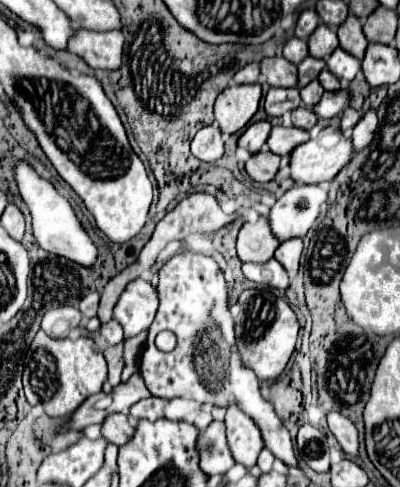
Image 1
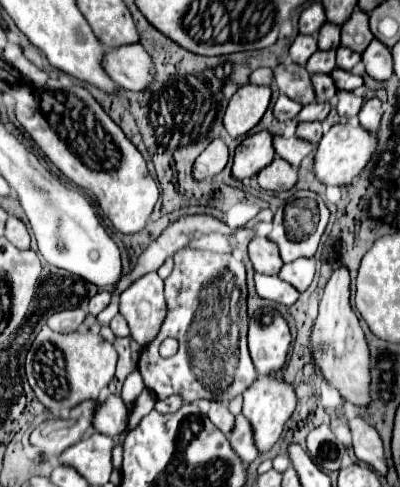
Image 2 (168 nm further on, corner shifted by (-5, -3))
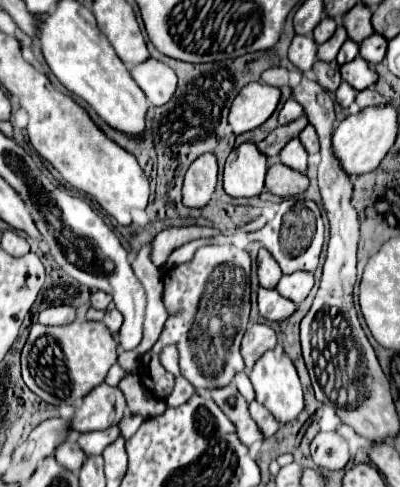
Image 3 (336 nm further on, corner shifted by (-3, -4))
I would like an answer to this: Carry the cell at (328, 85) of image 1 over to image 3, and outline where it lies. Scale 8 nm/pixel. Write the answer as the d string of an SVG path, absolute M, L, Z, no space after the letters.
M361 56L351 60L349 64L343 64L341 66L341 76L355 90L365 90L365 88L369 88L369 86L373 86L377 82L377 72Z

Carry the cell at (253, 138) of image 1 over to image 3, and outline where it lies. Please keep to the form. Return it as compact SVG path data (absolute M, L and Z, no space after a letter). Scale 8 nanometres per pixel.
M255 144L237 146L225 162L225 192L231 198L255 198L263 192L267 158Z

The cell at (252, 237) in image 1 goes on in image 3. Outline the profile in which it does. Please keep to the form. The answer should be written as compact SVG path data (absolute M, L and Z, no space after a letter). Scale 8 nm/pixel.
M261 248L257 262L259 262L259 268L257 268L259 284L265 288L275 288L283 276L283 272L281 272L281 268L277 268L277 262L273 260L273 256L269 252L265 252L265 248Z

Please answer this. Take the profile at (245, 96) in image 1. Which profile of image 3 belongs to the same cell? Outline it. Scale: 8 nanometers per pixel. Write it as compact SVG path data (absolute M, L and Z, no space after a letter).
M261 82L247 84L237 94L229 112L229 124L233 132L243 134L261 126L275 112L279 100L281 100L279 88Z

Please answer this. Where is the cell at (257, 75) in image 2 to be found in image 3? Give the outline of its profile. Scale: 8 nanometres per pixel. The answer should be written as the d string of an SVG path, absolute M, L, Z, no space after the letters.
M269 68L269 70L263 72L261 82L271 84L271 86L277 86L277 88L287 86L287 82L289 82L289 72L287 72L287 68Z

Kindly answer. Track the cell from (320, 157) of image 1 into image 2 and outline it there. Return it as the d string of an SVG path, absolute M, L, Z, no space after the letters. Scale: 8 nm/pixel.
M333 125L323 139L319 141L319 147L313 153L313 173L315 177L325 185L349 185L351 179L361 173L361 169L367 165L375 151L375 137L371 137L361 125Z

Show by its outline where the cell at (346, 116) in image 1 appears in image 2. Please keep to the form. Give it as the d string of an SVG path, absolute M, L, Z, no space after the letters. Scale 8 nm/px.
M337 91L337 113L341 117L355 117L357 111L363 107L363 99L359 97L359 93L353 91Z

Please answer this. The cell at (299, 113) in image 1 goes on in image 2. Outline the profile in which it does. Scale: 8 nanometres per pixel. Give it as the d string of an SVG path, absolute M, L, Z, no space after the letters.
M313 121L313 123L299 123L299 125L297 125L297 137L307 139L309 143L317 145L319 139L323 137L321 123L319 123L319 121Z

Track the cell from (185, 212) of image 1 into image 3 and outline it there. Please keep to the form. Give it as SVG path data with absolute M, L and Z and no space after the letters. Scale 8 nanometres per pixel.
M201 226L165 228L153 240L153 254L151 254L151 258L153 258L155 266L161 266L163 262L167 262L169 254L175 248L179 248L179 246L183 246L183 244L195 240L195 238L209 238L209 236L215 236L215 234L217 234L215 228L201 228Z

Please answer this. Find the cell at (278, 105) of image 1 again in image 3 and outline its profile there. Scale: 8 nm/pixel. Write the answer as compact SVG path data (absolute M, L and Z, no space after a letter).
M289 98L289 100L285 102L281 114L279 114L279 124L289 124L289 122L297 120L301 114L305 114L305 112L303 112L303 106L301 106L295 98Z

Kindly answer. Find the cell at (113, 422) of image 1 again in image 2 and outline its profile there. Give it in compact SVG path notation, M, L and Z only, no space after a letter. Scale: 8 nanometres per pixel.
M109 395L95 411L93 429L103 435L117 437L125 427L127 427L127 409L123 405L123 399L119 395Z

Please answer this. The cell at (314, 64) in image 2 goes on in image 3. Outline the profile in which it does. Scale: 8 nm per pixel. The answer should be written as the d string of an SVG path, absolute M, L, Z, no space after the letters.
M339 22L339 26L337 26L335 34L333 34L325 44L321 44L321 46L319 46L317 58L319 58L319 60L327 60L327 62L335 60L335 56L337 56L337 52L339 52L339 48L341 48L341 44L343 44L345 40L347 40L347 32L345 32L345 26Z

